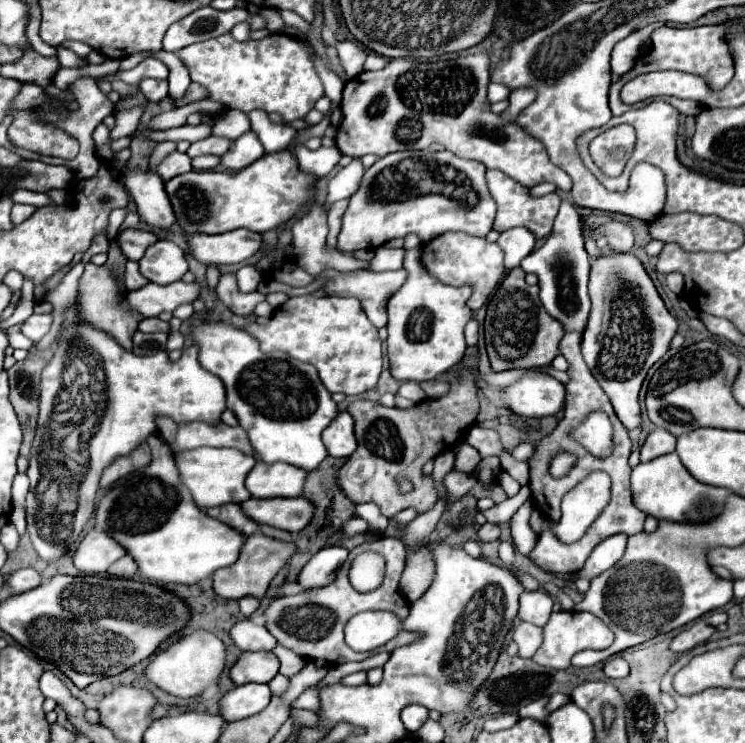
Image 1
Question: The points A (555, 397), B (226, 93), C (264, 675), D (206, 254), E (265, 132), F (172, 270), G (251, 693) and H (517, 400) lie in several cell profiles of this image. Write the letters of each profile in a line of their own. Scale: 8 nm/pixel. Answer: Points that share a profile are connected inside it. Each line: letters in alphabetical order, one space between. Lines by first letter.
A H
B
C
D
E
F
G

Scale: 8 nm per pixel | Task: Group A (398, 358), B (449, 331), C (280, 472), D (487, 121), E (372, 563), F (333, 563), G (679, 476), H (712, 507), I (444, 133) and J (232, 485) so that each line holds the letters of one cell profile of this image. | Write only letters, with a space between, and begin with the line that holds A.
A B
C
D I
E
F
G H
J

